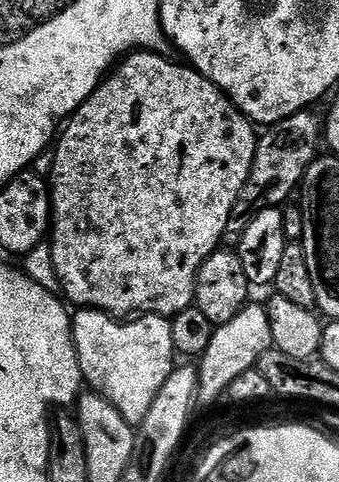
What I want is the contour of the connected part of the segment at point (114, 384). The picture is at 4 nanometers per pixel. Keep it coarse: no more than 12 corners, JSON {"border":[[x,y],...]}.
{"border":[[79,308],[83,382],[142,425],[176,368],[170,321]]}

